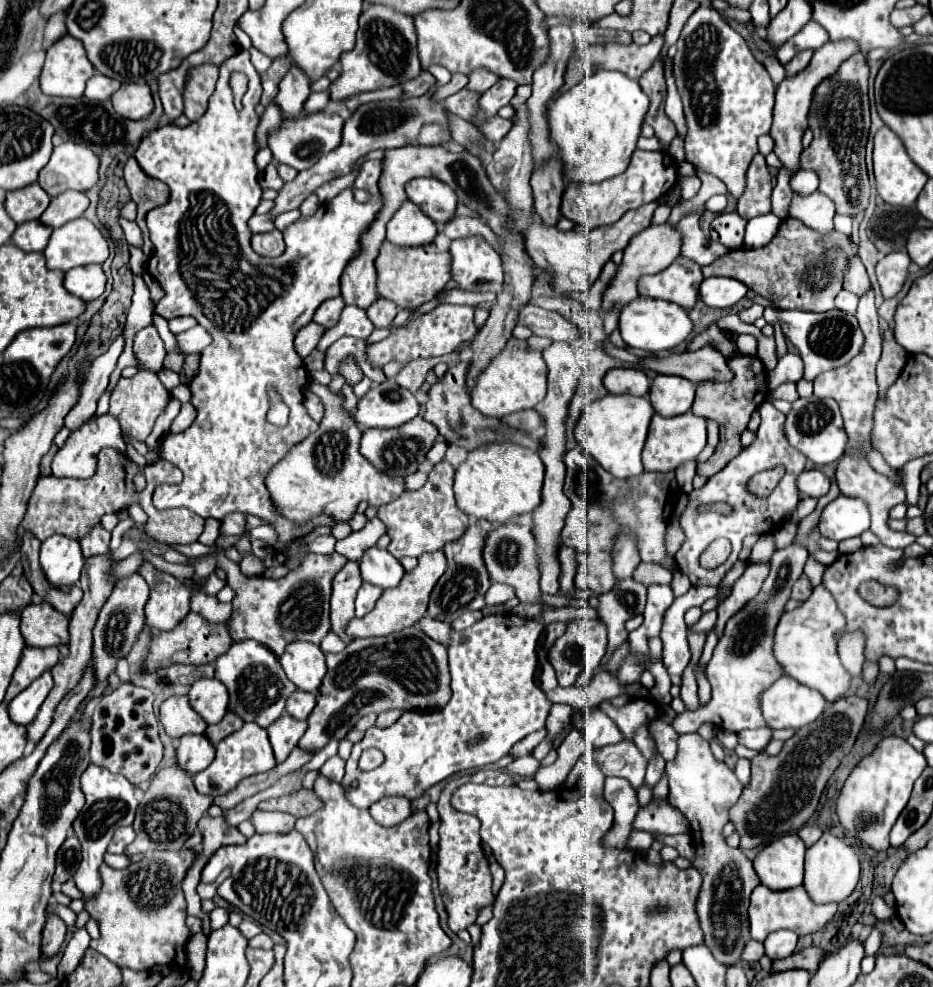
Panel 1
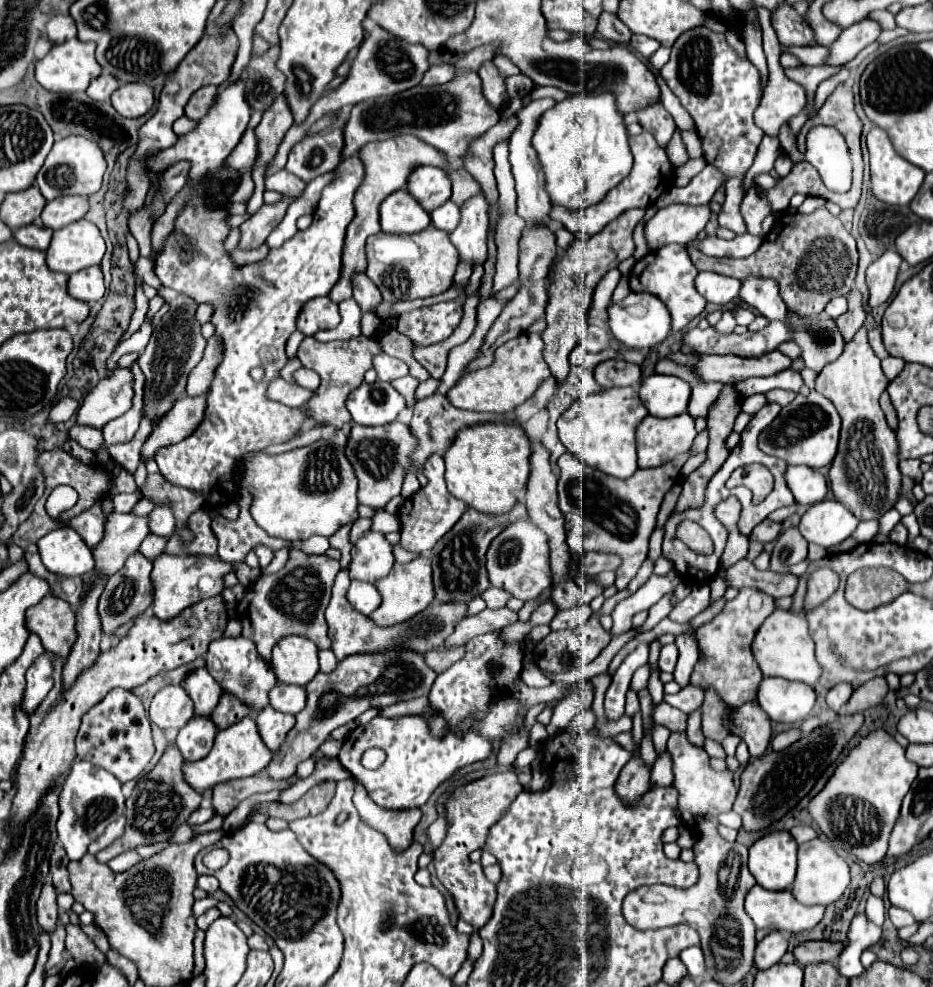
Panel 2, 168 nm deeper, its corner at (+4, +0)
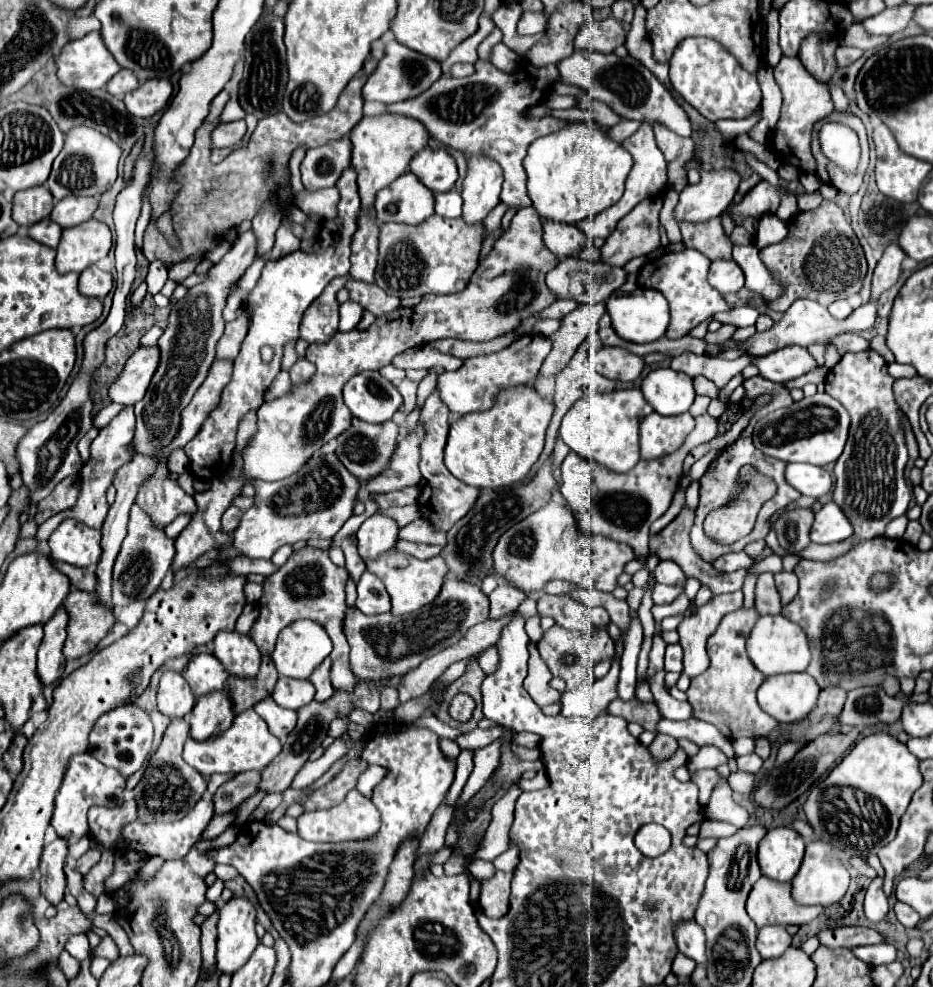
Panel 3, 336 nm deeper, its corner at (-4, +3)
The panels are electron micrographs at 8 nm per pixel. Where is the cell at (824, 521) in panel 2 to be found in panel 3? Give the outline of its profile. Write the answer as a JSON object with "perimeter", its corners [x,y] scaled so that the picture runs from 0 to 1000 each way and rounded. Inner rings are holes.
{"perimeter":[[[889,508],[874,520],[874,530],[869,534],[871,550],[897,550],[912,542],[914,542],[914,532],[897,510]]]}

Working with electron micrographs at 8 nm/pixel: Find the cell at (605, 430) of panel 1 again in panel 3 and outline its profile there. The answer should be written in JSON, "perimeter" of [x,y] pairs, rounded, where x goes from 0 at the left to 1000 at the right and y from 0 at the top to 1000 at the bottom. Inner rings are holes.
{"perimeter":[[[663,394],[657,398],[636,398],[621,404],[601,427],[599,441],[618,461],[640,467],[642,471],[672,479],[685,469],[685,427],[700,418],[700,412],[689,406],[685,394]]]}

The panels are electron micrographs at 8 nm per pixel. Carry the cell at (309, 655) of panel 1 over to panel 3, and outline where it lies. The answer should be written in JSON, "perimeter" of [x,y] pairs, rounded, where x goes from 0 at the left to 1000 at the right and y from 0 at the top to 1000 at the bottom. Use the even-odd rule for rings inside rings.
{"perimeter":[[[318,629],[301,639],[290,664],[301,686],[331,688],[355,662],[355,647],[338,629]]]}

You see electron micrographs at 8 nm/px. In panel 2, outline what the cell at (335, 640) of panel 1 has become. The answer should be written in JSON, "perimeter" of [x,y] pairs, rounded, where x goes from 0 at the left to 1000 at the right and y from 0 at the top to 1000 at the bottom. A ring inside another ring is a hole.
{"perimeter":[[[344,659],[342,661],[342,673],[344,673],[344,681],[346,683],[355,683],[361,675],[361,667],[355,659]]]}

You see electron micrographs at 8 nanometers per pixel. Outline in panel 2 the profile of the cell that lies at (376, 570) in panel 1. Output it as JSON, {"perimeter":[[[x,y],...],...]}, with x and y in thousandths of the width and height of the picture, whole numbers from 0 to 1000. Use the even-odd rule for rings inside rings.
{"perimeter":[[[393,537],[376,557],[374,584],[376,588],[402,590],[417,582],[417,578],[421,575],[421,569],[423,565],[413,541]]]}

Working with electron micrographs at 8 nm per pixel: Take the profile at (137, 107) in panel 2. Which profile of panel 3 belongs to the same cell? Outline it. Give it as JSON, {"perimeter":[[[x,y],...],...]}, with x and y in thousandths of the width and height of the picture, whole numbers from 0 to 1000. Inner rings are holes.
{"perimeter":[[[160,80],[151,84],[145,92],[134,96],[134,108],[147,119],[162,119],[173,112],[183,98],[183,84],[179,80]]]}

